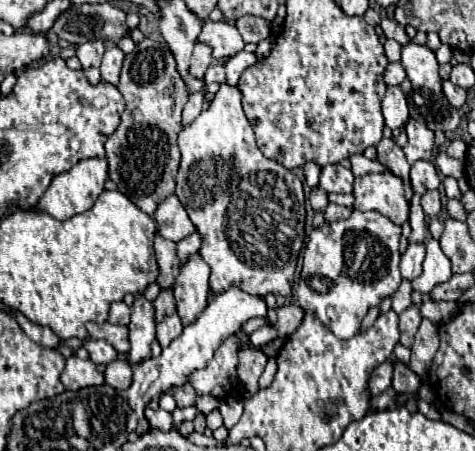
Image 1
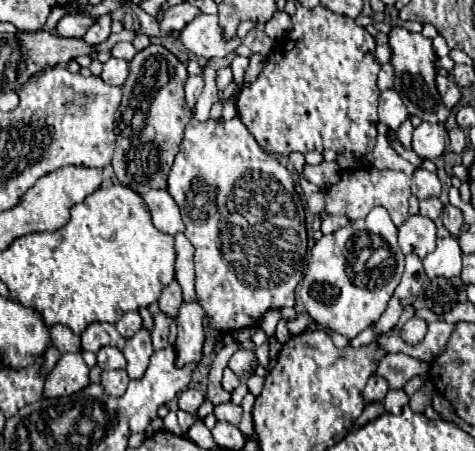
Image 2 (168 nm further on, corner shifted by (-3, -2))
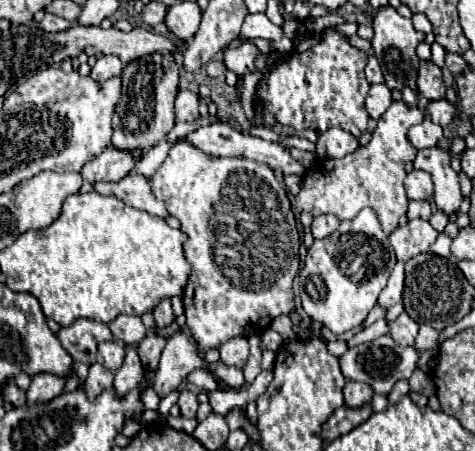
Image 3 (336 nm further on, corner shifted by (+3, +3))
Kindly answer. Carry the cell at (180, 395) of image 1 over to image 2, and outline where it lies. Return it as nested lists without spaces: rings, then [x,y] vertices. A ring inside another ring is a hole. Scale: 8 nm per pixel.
[[[194,388],[184,390],[184,392],[180,394],[180,398],[178,398],[178,406],[180,406],[184,412],[190,412],[192,416],[196,416],[196,412],[198,412],[198,408],[200,408],[202,402],[204,402],[204,396],[202,396],[198,390],[194,390]]]

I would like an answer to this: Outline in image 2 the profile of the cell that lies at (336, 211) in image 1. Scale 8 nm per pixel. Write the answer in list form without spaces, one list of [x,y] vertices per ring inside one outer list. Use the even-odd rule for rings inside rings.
[[[324,216],[322,218],[322,234],[334,234],[336,230],[344,228],[350,220],[344,216]]]

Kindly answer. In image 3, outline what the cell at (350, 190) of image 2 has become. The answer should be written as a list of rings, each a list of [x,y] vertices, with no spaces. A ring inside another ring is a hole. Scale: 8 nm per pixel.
[[[394,101],[392,107],[378,119],[372,133],[372,141],[366,147],[358,147],[344,159],[324,159],[308,169],[302,191],[296,197],[296,207],[308,211],[314,217],[332,213],[338,219],[354,219],[364,207],[372,207],[378,213],[384,233],[392,233],[398,227],[398,219],[406,213],[408,197],[404,191],[404,163],[414,161],[417,150],[410,145],[407,133],[414,123],[424,119],[420,109],[408,109],[404,101]]]

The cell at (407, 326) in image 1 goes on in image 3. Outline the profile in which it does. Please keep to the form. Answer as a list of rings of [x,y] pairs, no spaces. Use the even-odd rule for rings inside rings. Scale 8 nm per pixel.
[[[402,313],[390,327],[390,337],[402,347],[414,345],[416,335],[418,335],[418,323],[408,313]]]

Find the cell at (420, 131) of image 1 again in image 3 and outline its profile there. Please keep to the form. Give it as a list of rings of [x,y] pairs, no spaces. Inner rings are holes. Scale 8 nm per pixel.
[[[424,119],[422,123],[410,127],[408,139],[416,149],[426,149],[426,147],[436,147],[438,141],[442,139],[442,127],[432,123],[430,119]]]

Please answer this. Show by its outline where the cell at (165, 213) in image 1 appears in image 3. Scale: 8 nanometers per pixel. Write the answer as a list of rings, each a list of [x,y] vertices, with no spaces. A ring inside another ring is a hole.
[[[134,175],[134,177],[124,177],[118,183],[94,183],[94,189],[102,195],[116,195],[118,199],[122,199],[126,205],[142,209],[154,217],[168,217],[166,205],[156,199],[152,195],[150,183],[146,177],[142,175]]]

